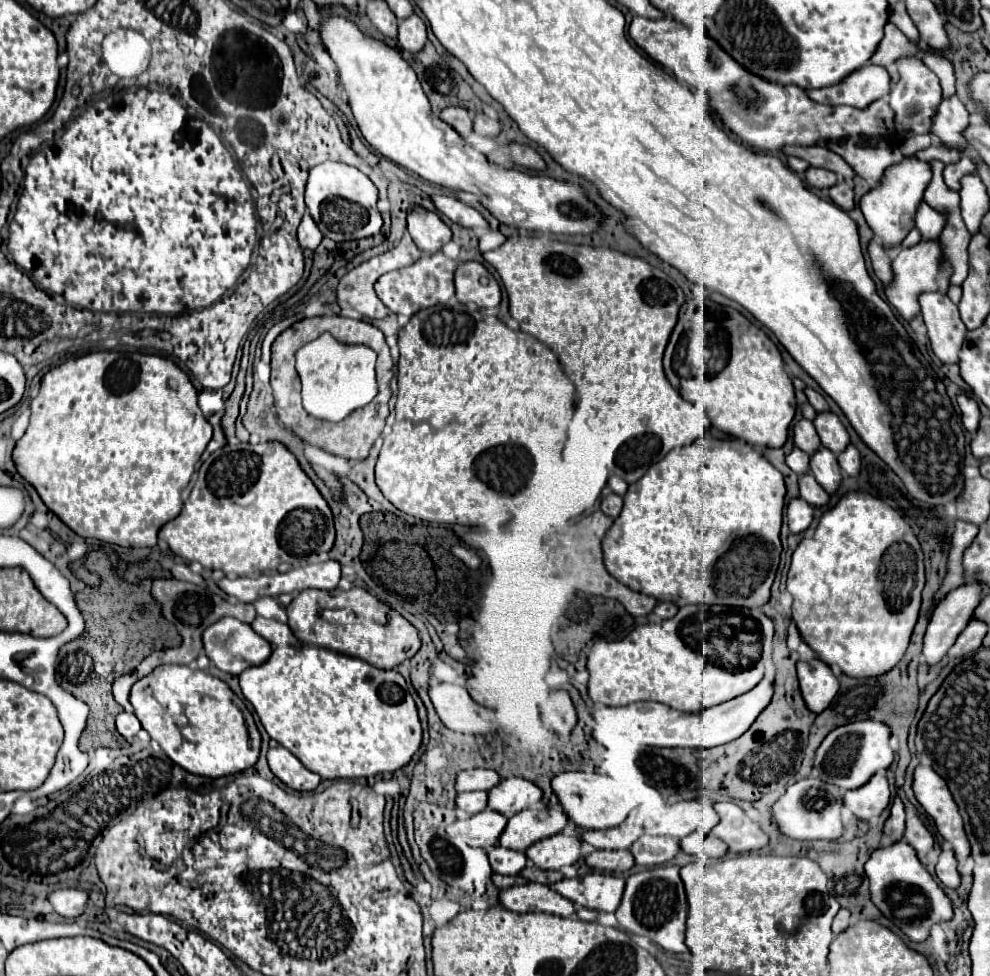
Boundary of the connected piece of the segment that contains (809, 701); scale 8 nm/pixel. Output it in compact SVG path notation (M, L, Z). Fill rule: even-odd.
M813 658L809 662L797 662L797 676L807 708L815 714L823 712L839 690L839 682L831 668L823 660Z

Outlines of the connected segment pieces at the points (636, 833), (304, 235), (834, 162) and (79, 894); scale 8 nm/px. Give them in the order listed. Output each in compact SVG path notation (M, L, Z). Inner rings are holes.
M615 826L611 830L587 830L583 832L583 842L599 850L627 850L643 834L641 826Z
M307 212L307 214L303 216L303 220L301 220L301 226L299 226L299 234L297 234L297 236L299 236L301 248L311 248L311 250L315 250L315 248L319 246L323 234L321 234L321 230L315 226L315 222L313 222L313 218L311 218L309 212Z
M787 146L787 148L783 148L783 152L799 156L803 160L807 160L815 168L831 170L843 180L853 180L857 176L855 170L839 154L835 154L835 152L831 152L831 150L823 148L823 146L811 146L811 148L791 148L791 146Z
M61 888L61 890L55 890L49 896L49 902L51 902L51 906L55 908L57 914L61 914L65 918L77 918L85 912L89 896L87 896L85 890Z

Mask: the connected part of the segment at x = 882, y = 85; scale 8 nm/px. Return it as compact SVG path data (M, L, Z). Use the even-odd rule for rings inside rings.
M867 62L839 84L809 90L807 94L811 100L821 104L847 104L853 108L863 108L889 94L889 74L887 68Z

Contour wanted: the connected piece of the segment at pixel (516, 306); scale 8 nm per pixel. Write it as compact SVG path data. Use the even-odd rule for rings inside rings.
M547 236L507 238L503 246L485 252L483 258L503 280L511 316L525 334L531 334L557 354L563 372L577 390L577 398L587 404L609 474L633 484L675 446L689 446L703 436L709 424L707 414L685 402L663 374L663 350L675 328L679 308L685 302L683 290L673 278L641 258L631 258L609 248L573 246Z

